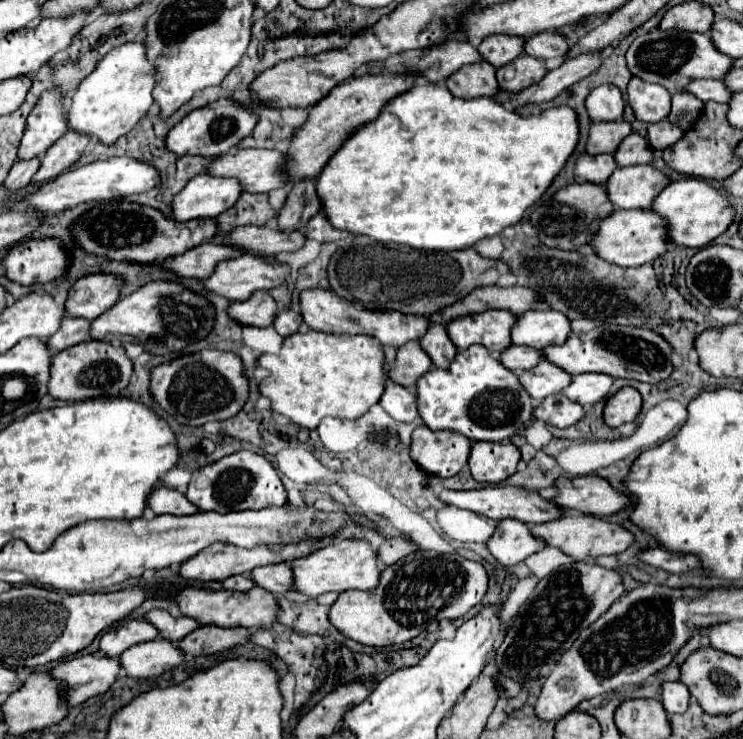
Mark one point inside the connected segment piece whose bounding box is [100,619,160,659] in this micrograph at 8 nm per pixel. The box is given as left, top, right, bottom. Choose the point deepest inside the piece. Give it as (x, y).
(116, 641)

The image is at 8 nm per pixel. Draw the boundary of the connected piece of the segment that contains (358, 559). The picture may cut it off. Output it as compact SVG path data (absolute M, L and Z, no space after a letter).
M346 539L346 541L334 541L318 551L314 551L308 557L294 559L294 589L304 595L318 597L326 591L348 591L348 589L362 589L370 591L378 587L380 575L384 571L382 563L378 563L378 553L372 549L372 545L366 539Z

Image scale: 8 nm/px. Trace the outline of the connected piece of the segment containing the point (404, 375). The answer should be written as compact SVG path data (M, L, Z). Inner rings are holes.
M410 341L398 349L396 361L388 371L388 379L402 387L412 387L418 381L418 377L422 377L430 367L432 367L432 361L422 351L420 343Z

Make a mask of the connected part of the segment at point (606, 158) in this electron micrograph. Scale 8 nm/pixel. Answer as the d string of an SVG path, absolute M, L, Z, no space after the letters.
M580 155L574 165L574 175L590 183L604 185L616 167L618 165L612 155Z

